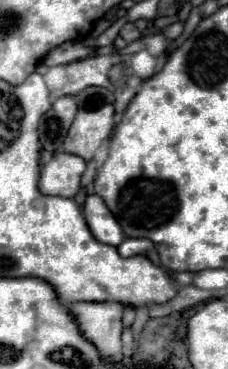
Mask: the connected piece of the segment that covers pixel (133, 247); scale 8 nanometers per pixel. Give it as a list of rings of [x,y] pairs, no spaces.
[[[124,239],[124,243],[118,247],[122,257],[132,257],[132,255],[144,255],[148,257],[154,265],[160,265],[158,261],[158,251],[150,239]]]

